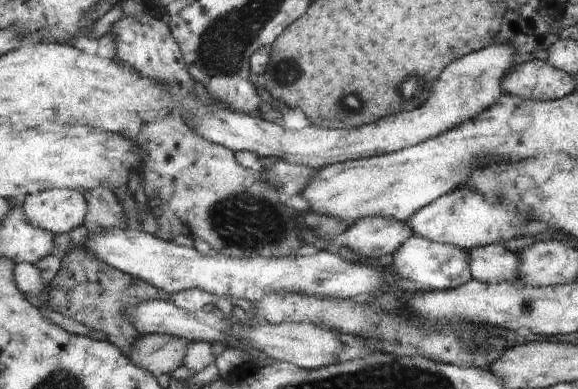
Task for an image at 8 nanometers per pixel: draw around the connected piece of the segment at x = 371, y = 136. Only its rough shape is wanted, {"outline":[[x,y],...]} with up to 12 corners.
{"outline":[[515,47],[449,64],[422,107],[354,129],[290,129],[206,105],[189,119],[234,153],[322,169],[457,128],[503,94]]}

